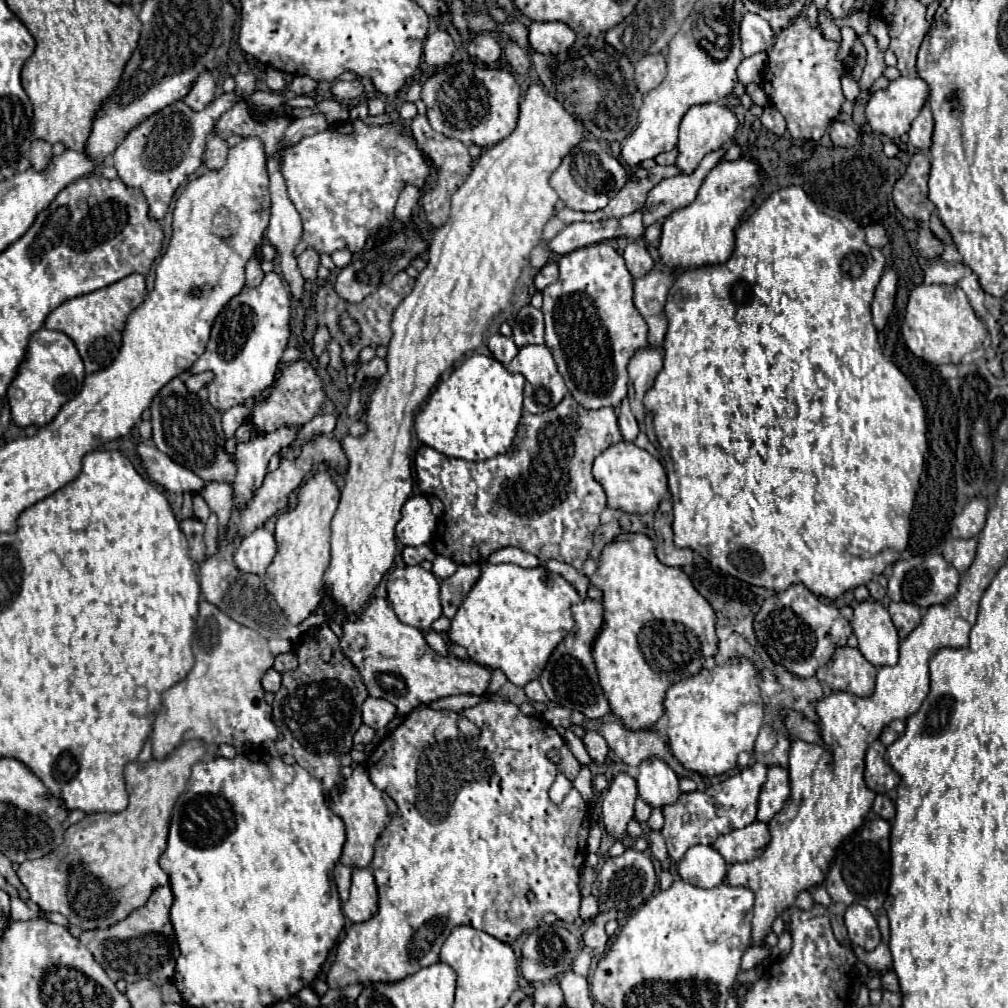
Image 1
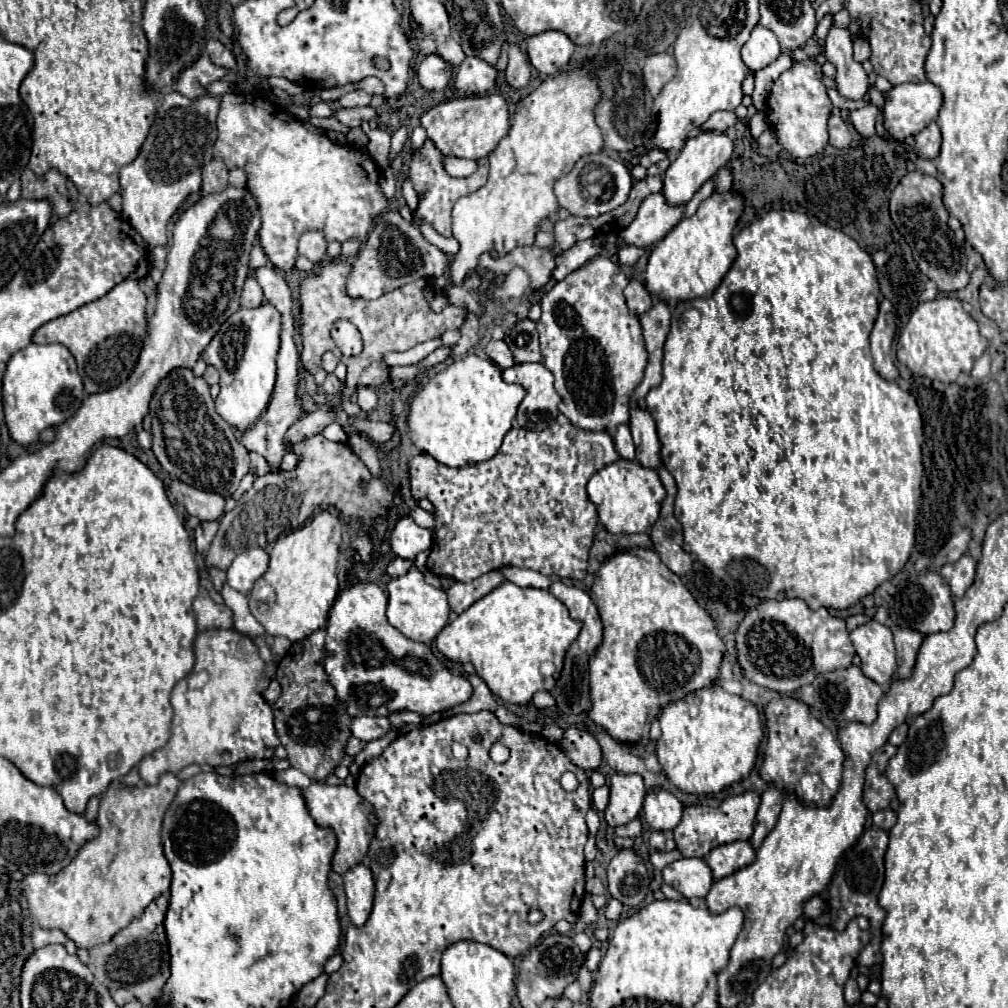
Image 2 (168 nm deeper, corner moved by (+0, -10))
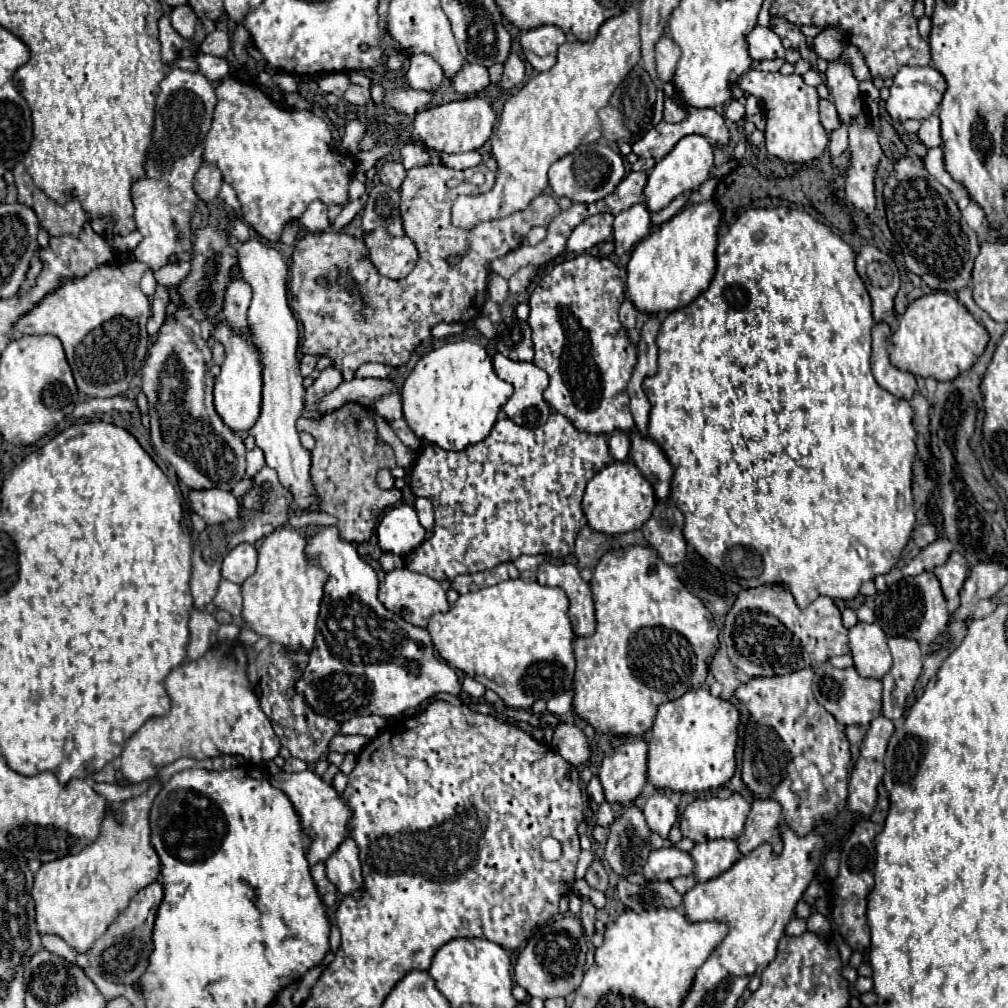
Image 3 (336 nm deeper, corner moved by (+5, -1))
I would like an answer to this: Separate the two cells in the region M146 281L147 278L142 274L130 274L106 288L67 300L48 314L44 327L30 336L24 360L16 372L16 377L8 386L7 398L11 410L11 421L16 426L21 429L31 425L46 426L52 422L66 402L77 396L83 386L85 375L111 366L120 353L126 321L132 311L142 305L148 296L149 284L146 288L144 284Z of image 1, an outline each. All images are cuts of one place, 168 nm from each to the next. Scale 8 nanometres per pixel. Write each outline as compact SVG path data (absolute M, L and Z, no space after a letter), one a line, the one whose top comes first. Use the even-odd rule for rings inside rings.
M134 273L106 288L67 300L48 314L44 328L62 332L71 338L82 357L85 375L104 370L120 353L123 330L130 314L148 296L149 284L146 288L146 281L145 276Z
M42 327L28 340L28 347L16 377L7 390L11 421L19 428L46 426L62 406L77 396L85 380L82 357L71 338L62 332Z

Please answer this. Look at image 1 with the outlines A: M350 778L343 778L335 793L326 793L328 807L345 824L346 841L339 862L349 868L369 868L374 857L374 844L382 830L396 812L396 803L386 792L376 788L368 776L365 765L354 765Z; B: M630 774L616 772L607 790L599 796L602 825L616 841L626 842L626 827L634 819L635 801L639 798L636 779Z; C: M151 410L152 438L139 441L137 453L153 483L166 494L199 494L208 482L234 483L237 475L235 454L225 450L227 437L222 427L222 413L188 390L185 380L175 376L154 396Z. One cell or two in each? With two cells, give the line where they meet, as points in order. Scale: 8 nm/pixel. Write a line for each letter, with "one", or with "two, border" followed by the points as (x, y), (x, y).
A: one
B: one
C: two, border (149, 440), (174, 461), (191, 469), (206, 483)

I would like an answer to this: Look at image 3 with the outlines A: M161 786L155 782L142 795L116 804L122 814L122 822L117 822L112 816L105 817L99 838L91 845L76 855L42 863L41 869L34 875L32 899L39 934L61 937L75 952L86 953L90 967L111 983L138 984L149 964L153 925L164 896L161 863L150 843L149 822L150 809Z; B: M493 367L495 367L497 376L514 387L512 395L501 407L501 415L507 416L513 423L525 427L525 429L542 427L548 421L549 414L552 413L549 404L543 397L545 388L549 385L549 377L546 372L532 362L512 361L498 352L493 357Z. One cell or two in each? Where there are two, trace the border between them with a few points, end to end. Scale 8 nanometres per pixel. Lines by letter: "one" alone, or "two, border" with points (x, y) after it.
A: two, border (159, 879), (141, 888), (129, 900), (128, 904), (92, 944), (87, 954)
B: one

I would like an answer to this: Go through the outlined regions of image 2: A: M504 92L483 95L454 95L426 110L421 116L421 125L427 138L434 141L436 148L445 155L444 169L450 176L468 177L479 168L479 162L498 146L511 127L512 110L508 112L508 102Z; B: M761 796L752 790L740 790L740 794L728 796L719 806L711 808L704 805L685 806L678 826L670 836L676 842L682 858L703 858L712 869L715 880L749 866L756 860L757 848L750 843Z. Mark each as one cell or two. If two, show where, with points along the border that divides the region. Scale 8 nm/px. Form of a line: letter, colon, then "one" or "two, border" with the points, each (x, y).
A: two, border (445, 157), (450, 155), (474, 159), (478, 162)
B: two, border (749, 839), (738, 839), (721, 843), (714, 847), (703, 859)

